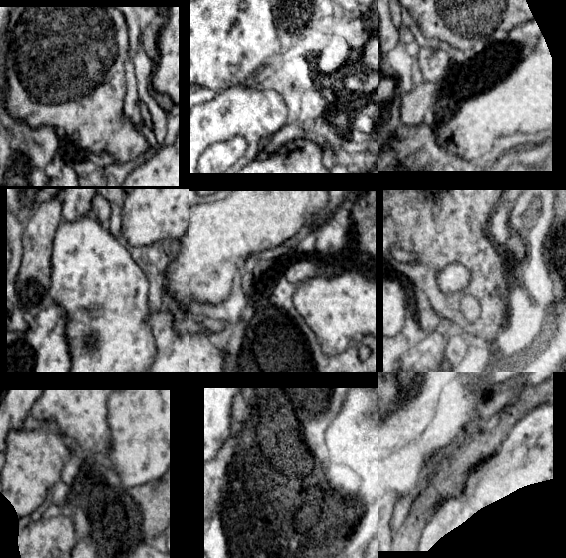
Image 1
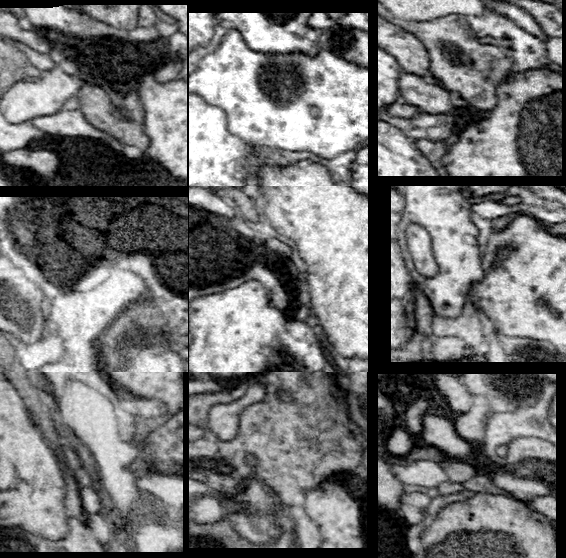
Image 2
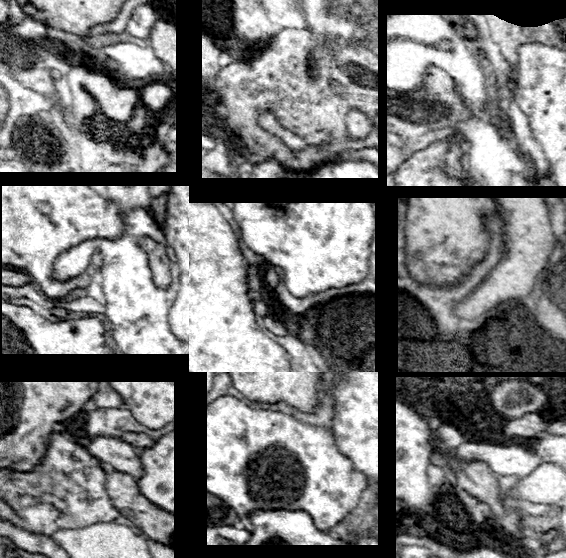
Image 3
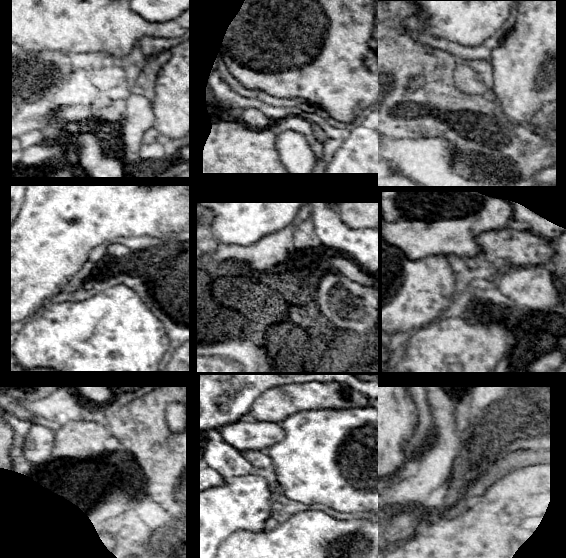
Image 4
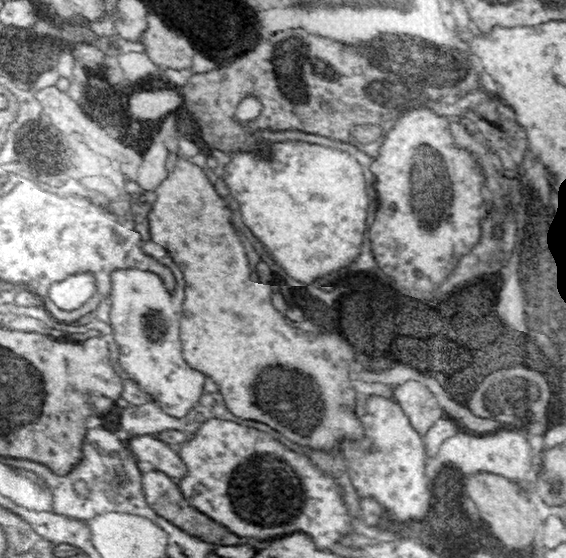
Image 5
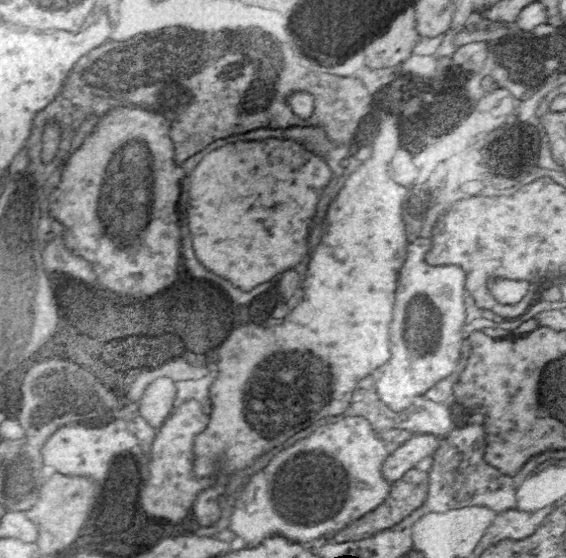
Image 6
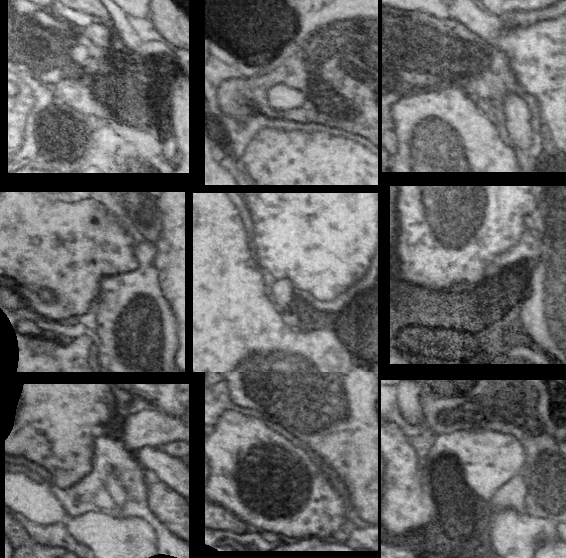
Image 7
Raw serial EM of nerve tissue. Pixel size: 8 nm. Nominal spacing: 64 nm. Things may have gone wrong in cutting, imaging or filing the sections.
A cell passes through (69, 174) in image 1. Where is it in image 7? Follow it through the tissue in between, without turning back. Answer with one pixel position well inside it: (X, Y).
(171, 470)

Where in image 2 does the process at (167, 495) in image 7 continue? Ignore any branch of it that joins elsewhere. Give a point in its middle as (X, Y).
(356, 46)

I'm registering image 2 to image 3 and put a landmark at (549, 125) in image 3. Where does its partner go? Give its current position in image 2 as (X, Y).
(34, 461)

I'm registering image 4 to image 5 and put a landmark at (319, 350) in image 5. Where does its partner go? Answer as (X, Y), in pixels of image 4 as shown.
(160, 231)

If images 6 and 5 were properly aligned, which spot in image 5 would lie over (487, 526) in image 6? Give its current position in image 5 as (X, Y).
(88, 529)

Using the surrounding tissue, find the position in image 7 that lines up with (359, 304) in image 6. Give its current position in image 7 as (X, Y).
(210, 311)

